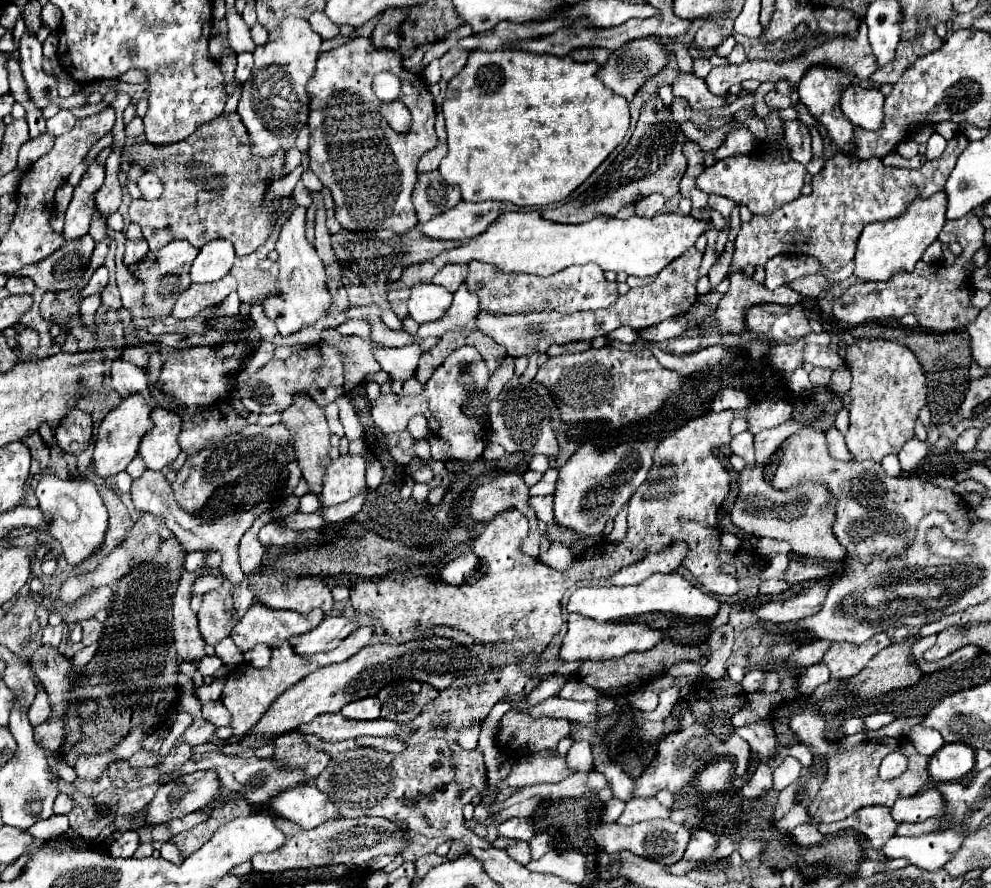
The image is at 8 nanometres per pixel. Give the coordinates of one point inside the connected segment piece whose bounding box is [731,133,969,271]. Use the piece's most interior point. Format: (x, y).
(847, 194)

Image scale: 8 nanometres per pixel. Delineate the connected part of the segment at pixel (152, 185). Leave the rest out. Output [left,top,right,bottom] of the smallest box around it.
[137,173,161,199]

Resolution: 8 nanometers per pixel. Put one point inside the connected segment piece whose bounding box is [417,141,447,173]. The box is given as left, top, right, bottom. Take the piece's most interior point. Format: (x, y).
(431, 159)

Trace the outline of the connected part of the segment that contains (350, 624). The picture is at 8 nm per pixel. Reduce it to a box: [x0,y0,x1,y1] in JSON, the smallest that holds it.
[289,615,357,655]

